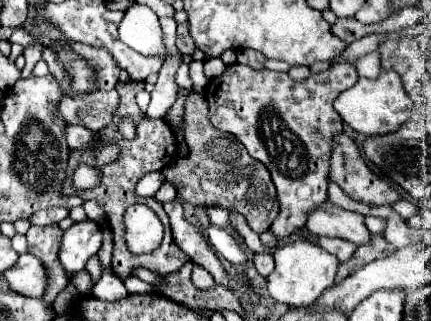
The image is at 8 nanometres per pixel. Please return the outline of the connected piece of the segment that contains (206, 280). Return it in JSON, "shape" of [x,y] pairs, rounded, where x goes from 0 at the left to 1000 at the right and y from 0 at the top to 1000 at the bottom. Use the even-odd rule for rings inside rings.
{"shape":[[[450,822],[450,841],[445,841],[445,879],[450,879],[450,891],[455,891],[455,897],[473,903],[473,897],[492,897],[497,866],[492,866],[492,860],[469,835],[469,829]]]}

